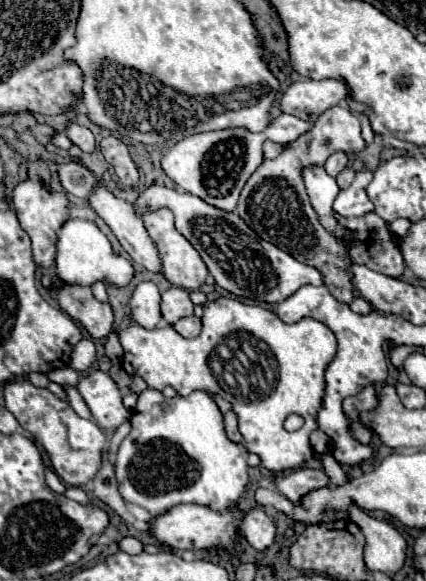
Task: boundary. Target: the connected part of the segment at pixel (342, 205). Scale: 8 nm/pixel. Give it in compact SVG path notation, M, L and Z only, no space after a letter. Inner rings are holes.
M359 171L349 189L341 191L333 203L333 209L343 217L359 217L373 211L373 203L369 201L365 187L373 179L373 171Z

